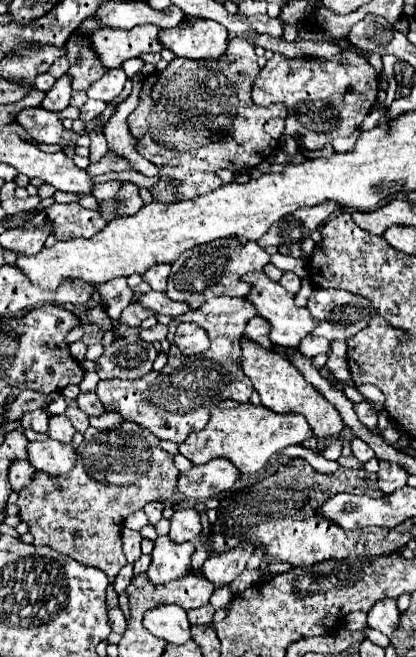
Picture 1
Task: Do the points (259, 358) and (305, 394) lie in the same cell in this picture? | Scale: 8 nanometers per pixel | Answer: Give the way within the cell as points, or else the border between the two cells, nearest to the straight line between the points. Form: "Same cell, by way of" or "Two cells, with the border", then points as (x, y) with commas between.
Same cell, by way of (279, 381)

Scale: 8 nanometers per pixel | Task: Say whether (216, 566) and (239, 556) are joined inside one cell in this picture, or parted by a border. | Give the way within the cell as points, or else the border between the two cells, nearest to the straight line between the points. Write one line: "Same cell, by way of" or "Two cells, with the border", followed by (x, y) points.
Same cell, by way of (227, 562)

